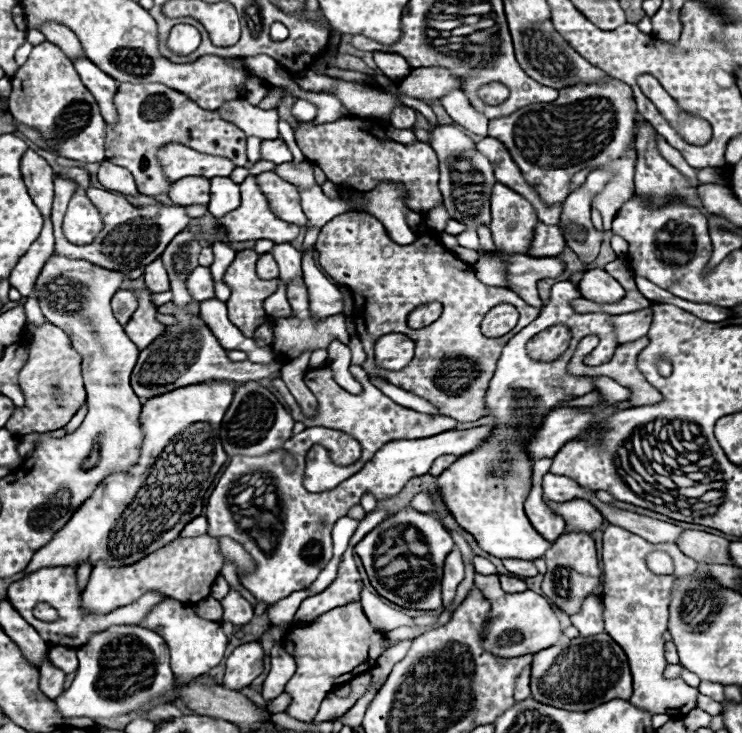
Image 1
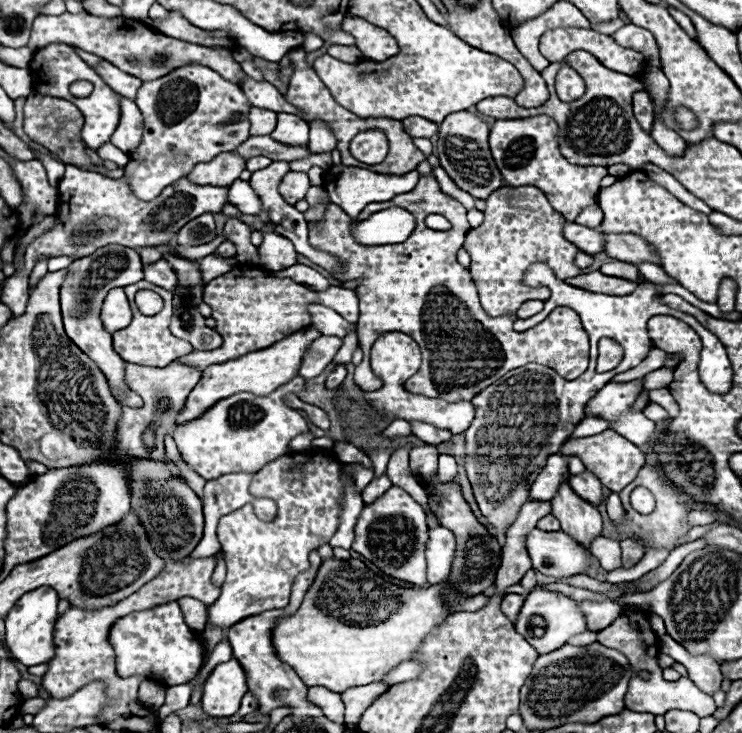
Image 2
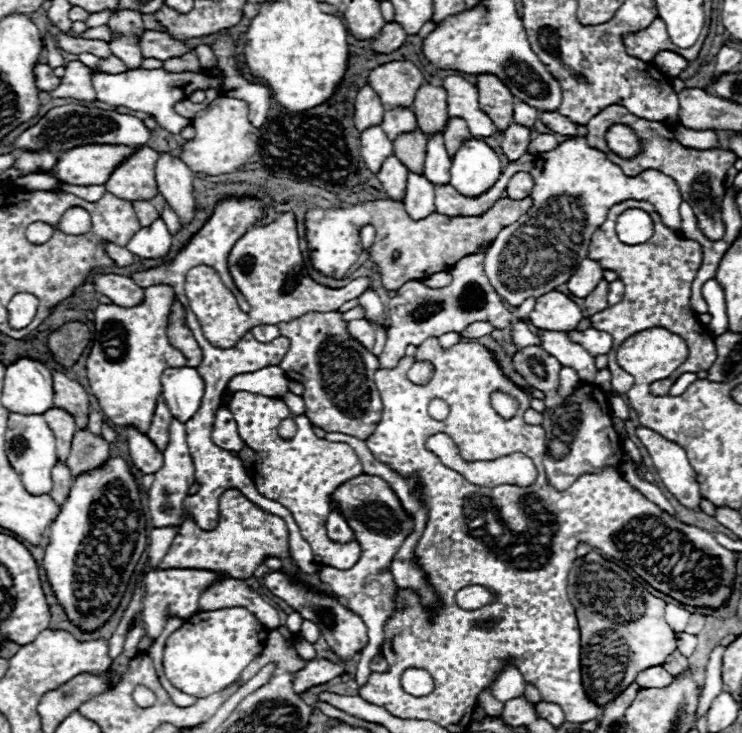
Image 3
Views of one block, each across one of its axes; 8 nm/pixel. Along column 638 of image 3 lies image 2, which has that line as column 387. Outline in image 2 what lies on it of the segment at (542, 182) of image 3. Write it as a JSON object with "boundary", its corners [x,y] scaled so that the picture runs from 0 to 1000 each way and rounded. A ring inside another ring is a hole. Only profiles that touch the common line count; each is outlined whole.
{"boundary":[[[456,224],[456,226],[445,226],[439,232],[437,256],[445,265],[447,278],[458,281],[469,295],[480,297],[488,289],[488,284],[493,284],[501,276],[520,276],[520,273],[528,273],[536,265],[547,265],[547,262],[558,259],[561,251],[563,251],[563,243],[566,243],[563,232],[555,232],[555,235],[542,237],[542,240],[534,240],[534,237],[509,237],[509,235],[501,235],[501,232]]]}

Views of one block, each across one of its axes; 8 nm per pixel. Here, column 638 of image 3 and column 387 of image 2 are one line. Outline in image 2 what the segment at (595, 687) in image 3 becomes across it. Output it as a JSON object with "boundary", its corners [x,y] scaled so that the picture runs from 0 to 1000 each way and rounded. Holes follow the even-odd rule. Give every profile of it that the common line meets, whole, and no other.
{"boundary":[[[480,761],[439,764],[434,767],[404,829],[394,840],[375,846],[367,859],[372,892],[396,911],[412,936],[437,936],[447,944],[464,944],[464,939],[509,930],[520,917],[534,911],[534,906],[553,900],[574,862],[606,840],[596,824],[596,802],[598,794],[577,802],[536,802],[507,783],[501,786],[501,778]]]}

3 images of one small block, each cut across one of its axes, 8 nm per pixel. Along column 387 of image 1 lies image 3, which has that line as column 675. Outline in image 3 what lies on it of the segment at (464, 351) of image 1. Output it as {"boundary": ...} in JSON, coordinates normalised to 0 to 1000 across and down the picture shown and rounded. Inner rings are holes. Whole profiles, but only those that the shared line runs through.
{"boundary":[[[841,273],[838,278],[830,278],[822,289],[819,297],[814,300],[814,306],[801,317],[798,327],[795,327],[795,338],[792,338],[792,349],[806,355],[811,360],[814,368],[827,368],[836,374],[836,382],[844,390],[844,401],[841,409],[814,420],[811,426],[801,428],[798,445],[806,450],[819,453],[822,458],[827,458],[827,475],[817,483],[819,486],[819,505],[825,508],[825,532],[833,538],[844,538],[852,529],[852,513],[846,508],[841,508],[833,494],[830,494],[830,480],[833,472],[854,458],[857,453],[873,450],[873,447],[898,447],[914,458],[922,461],[922,467],[927,469],[927,491],[922,491],[919,499],[914,499],[898,518],[887,518],[881,524],[876,524],[876,535],[881,540],[895,540],[900,538],[903,527],[911,521],[911,516],[922,508],[943,508],[943,505],[954,505],[962,491],[965,491],[965,475],[962,475],[962,461],[957,458],[957,453],[951,453],[951,447],[943,442],[941,431],[933,426],[930,420],[930,393],[933,393],[933,382],[946,360],[946,336],[938,327],[922,325],[916,319],[911,319],[908,314],[898,311],[889,300],[889,295],[881,289],[879,278],[871,276],[860,276],[860,273]],[[844,284],[863,284],[871,286],[881,303],[881,319],[873,330],[863,333],[863,336],[846,336],[841,330],[833,327],[833,319],[827,317],[830,311],[830,297],[836,289],[841,289]]]}

